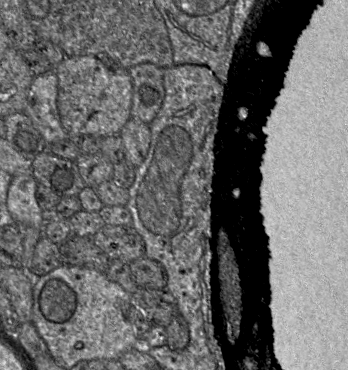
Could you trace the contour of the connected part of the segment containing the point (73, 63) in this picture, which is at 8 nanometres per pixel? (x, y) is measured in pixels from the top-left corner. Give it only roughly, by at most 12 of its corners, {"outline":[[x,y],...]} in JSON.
{"outline":[[105,56],[53,67],[69,137],[119,135],[129,69]]}

